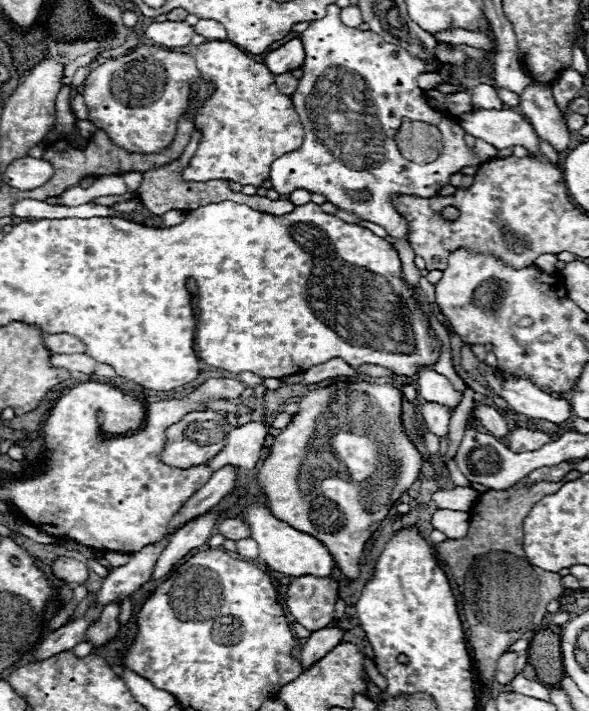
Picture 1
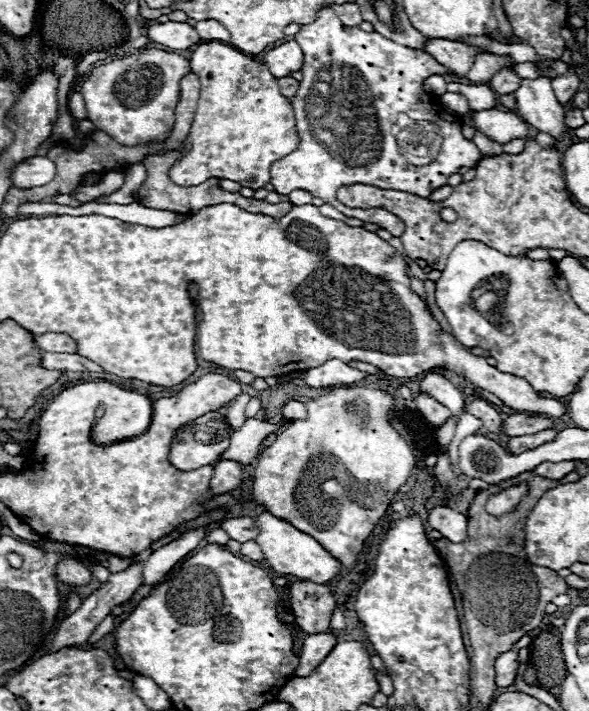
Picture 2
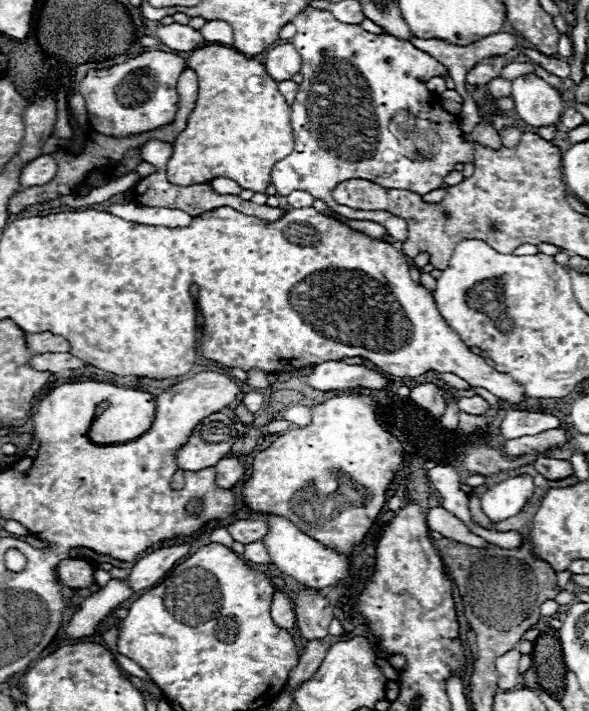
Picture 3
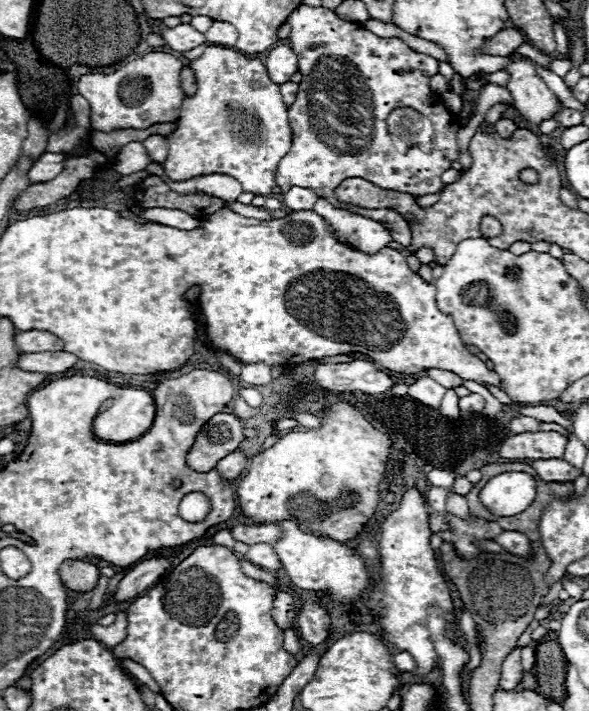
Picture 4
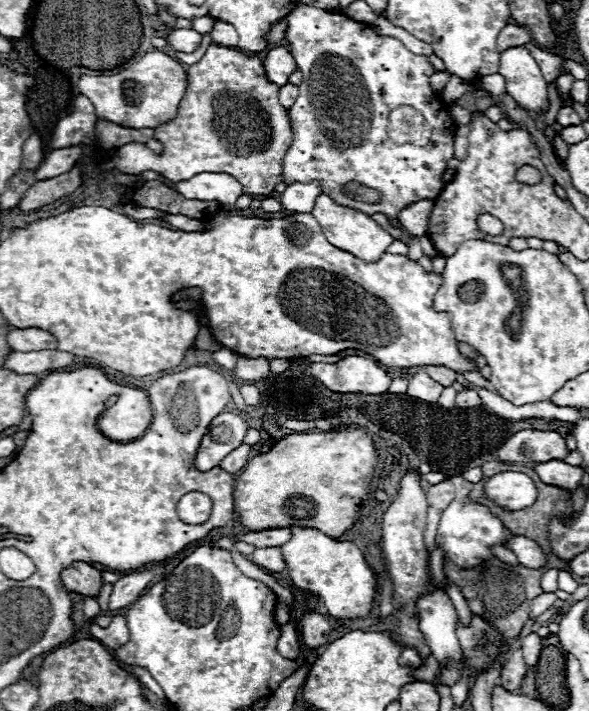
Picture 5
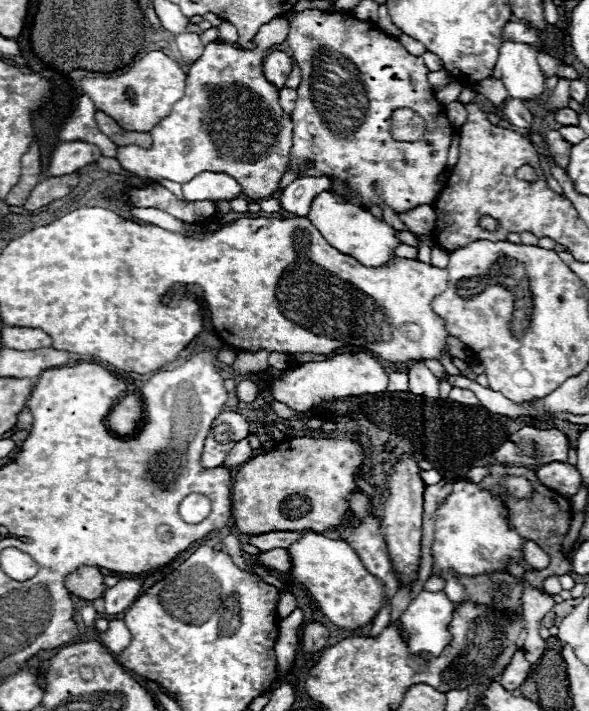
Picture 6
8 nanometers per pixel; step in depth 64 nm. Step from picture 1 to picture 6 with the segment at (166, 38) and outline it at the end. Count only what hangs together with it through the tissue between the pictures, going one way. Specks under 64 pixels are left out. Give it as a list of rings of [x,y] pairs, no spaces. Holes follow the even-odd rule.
[[[194,32],[178,34],[176,36],[176,48],[178,48],[182,60],[186,60],[188,64],[200,60],[200,56],[202,56],[202,42],[200,42],[200,36]]]

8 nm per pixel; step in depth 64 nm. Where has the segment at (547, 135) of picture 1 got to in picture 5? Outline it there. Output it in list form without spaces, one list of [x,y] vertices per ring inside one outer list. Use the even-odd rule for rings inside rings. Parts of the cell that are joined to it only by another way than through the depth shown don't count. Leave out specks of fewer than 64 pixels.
[[[524,46],[506,48],[500,54],[498,72],[506,78],[506,94],[522,108],[534,112],[548,110],[548,82]]]

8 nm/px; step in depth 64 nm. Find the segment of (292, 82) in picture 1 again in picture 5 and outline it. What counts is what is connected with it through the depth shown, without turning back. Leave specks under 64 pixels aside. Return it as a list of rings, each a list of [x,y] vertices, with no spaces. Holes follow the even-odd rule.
[[[286,84],[280,88],[280,104],[284,108],[288,108],[288,102],[294,102],[298,96],[298,86],[292,86],[292,84]]]

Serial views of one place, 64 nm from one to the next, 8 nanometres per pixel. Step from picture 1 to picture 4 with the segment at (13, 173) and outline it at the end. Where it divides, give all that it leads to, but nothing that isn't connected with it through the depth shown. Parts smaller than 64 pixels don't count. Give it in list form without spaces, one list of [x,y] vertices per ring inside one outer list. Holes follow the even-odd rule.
[[[48,152],[48,154],[42,154],[36,164],[30,168],[28,172],[28,178],[30,182],[48,182],[52,178],[56,178],[62,170],[64,170],[64,162],[72,158],[72,154],[68,152]]]

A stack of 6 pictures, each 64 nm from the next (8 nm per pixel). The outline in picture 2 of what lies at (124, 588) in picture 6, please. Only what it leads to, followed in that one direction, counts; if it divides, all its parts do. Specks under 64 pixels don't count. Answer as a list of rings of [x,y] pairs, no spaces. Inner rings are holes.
[[[192,528],[180,534],[180,538],[172,540],[170,544],[154,550],[148,556],[148,560],[142,562],[142,584],[158,584],[178,560],[182,560],[188,552],[192,552],[198,546],[204,534],[204,528]]]

